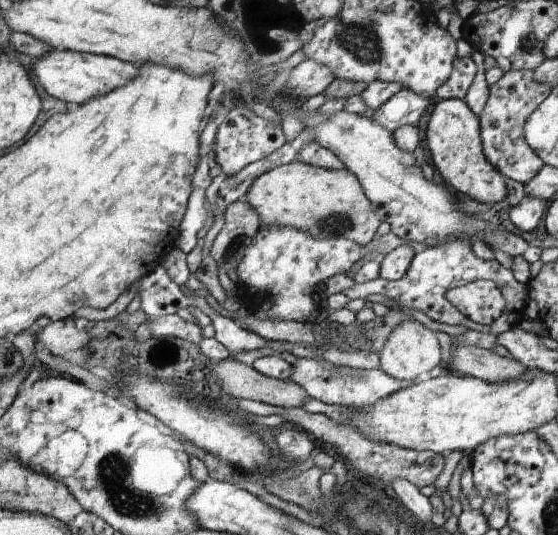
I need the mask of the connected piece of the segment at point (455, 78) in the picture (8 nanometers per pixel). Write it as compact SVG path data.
M470 56L457 58L455 68L449 82L438 90L437 96L442 99L458 99L465 100L477 73L476 64Z

